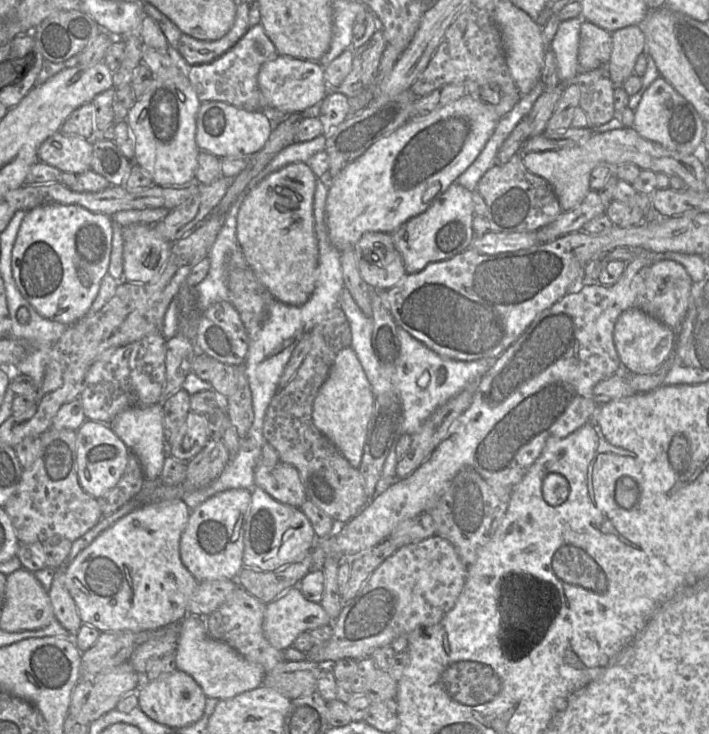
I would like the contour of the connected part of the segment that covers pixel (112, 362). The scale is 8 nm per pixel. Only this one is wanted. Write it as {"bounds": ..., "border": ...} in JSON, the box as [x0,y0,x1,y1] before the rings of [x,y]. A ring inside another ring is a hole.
{"bounds":[79,333,166,425],"border":[[[156,333],[99,355],[87,371],[84,389],[79,397],[86,420],[109,425],[124,410],[163,402],[166,341],[162,333]]]}

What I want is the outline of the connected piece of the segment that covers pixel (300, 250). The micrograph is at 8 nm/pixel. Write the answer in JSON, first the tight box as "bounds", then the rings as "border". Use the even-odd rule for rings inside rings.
{"bounds":[237,163,319,306],"border":[[[306,163],[289,164],[251,189],[237,213],[237,240],[249,267],[276,300],[291,306],[309,300],[318,277],[319,249],[313,219],[317,180]]]}

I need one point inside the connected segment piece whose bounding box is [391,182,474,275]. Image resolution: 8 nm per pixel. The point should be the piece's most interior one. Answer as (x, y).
(444, 230)

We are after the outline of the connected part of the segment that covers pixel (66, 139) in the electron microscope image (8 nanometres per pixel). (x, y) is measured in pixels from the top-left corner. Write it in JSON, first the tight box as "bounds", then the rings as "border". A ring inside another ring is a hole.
{"bounds":[37,131,92,175],"border":[[[60,131],[48,137],[37,150],[39,161],[76,175],[91,169],[92,153],[92,140]]]}

